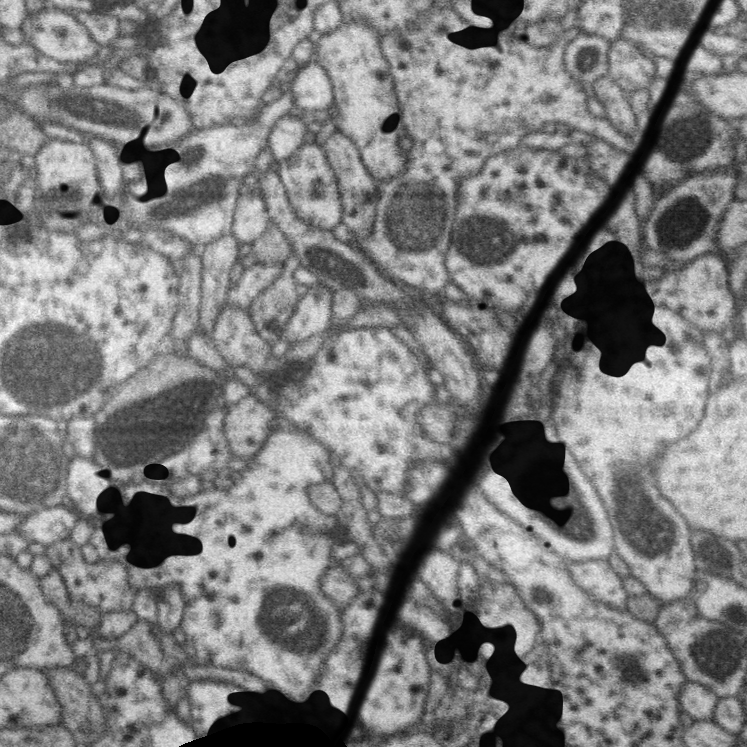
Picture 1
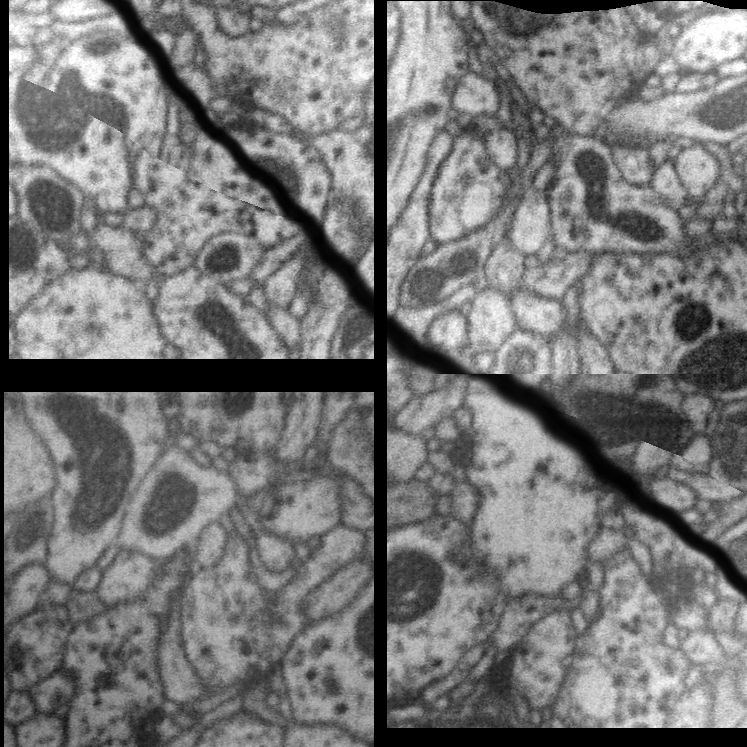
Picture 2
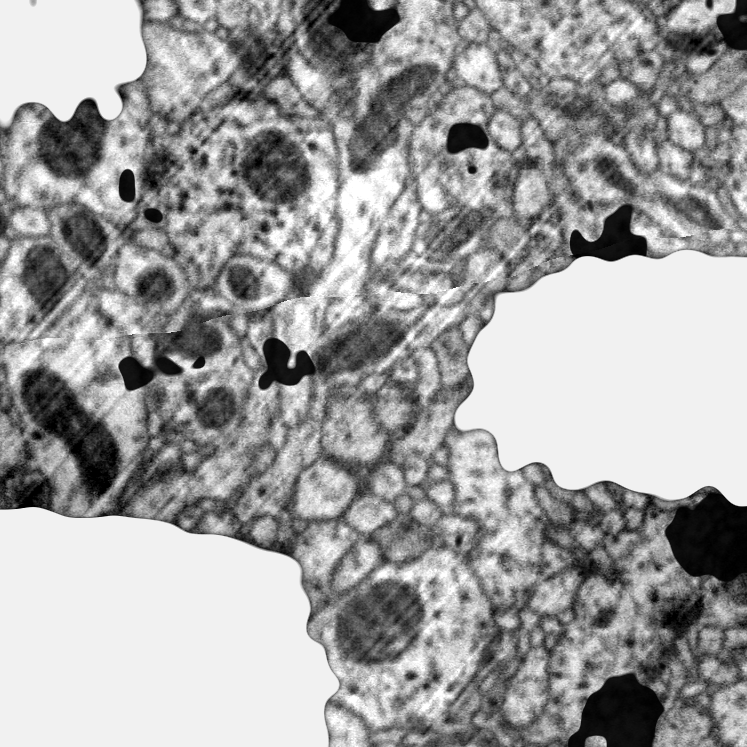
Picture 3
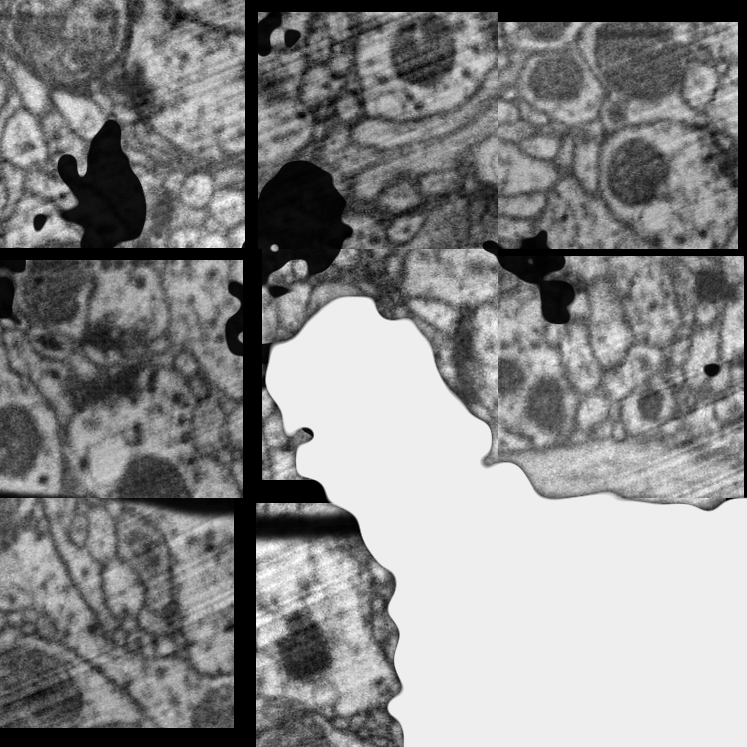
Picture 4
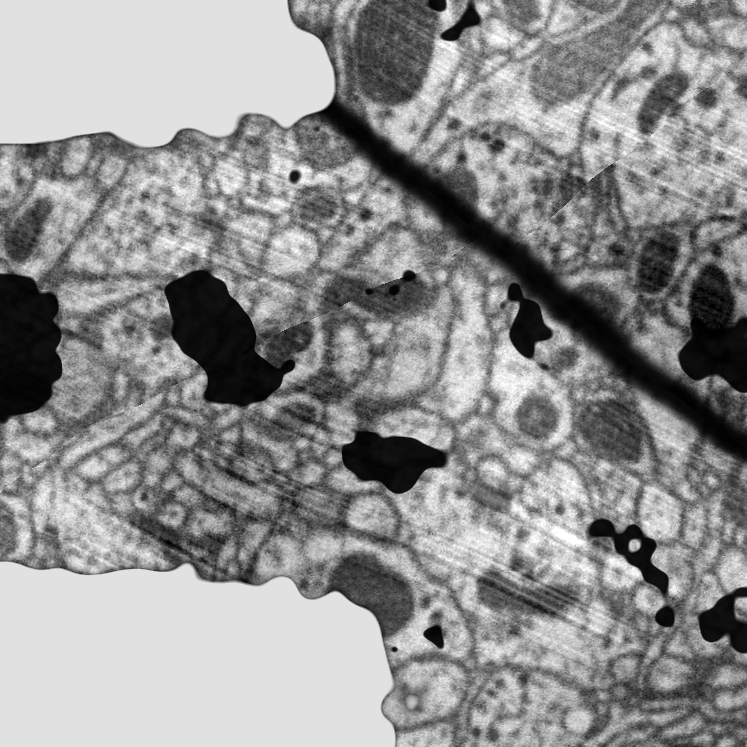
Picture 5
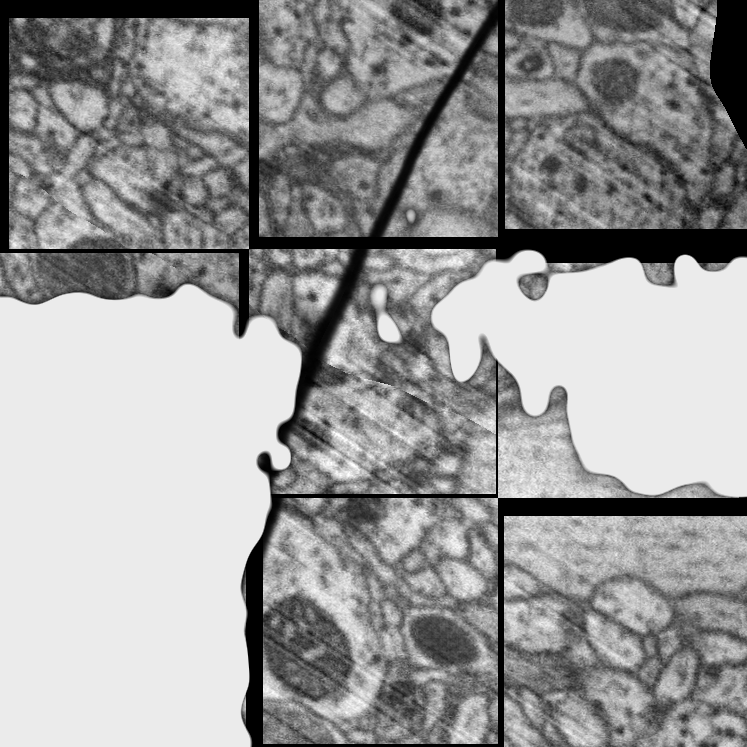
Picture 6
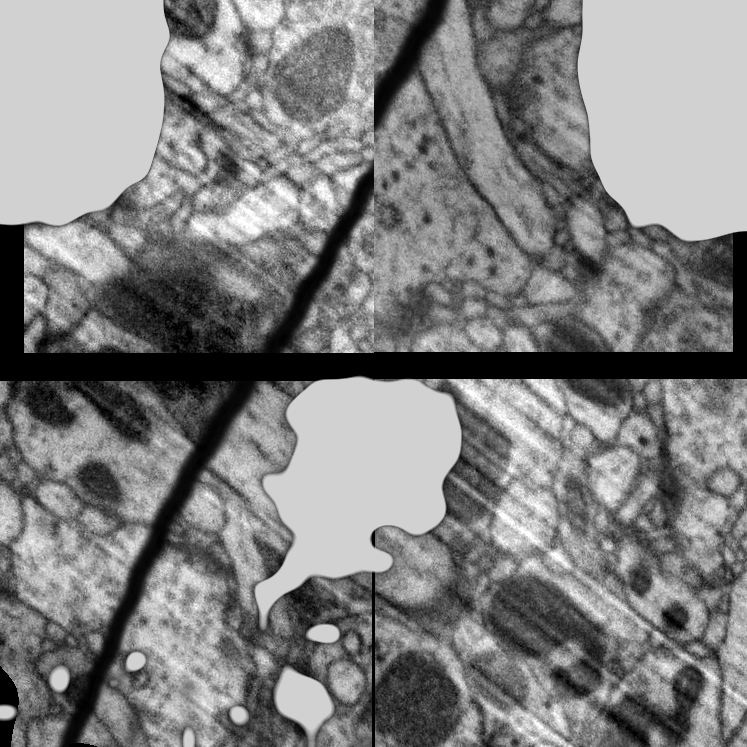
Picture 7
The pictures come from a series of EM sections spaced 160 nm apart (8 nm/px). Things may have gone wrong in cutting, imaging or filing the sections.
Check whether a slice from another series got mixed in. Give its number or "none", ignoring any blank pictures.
7

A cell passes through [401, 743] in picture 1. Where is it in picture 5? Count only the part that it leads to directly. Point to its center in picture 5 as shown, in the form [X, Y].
[426, 690]

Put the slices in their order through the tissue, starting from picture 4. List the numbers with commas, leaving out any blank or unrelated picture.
4, 6, 1, 2, 3, 5

